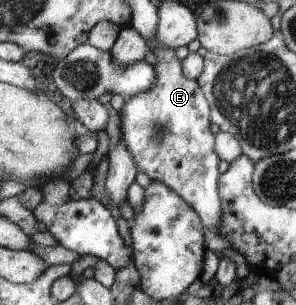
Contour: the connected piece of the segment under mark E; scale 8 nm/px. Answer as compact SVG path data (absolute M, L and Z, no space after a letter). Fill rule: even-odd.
M158 44L157 46L151 47L152 53L156 55L156 63L153 65L156 77L154 83L150 86L150 89L146 91L137 93L133 95L126 103L123 105L121 111L121 140L124 142L124 145L130 150L132 159L136 164L138 173L146 173L152 182L160 182L161 184L166 184L172 191L175 191L186 200L193 208L195 208L196 213L200 216L200 219L203 220L204 227L210 228L212 231L215 231L216 228L220 227L220 222L222 219L222 206L218 193L219 186L219 177L220 171L218 171L218 163L220 163L220 157L215 152L215 135L210 131L210 104L208 103L207 96L204 95L200 83L196 80L192 80L188 77L182 66L182 61L176 56L176 50L174 48L169 48L168 46L163 46Z

